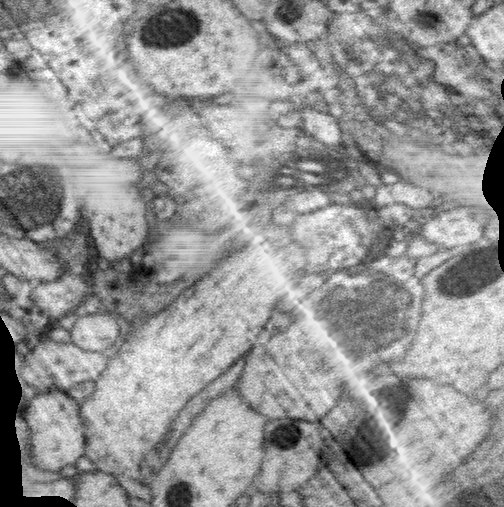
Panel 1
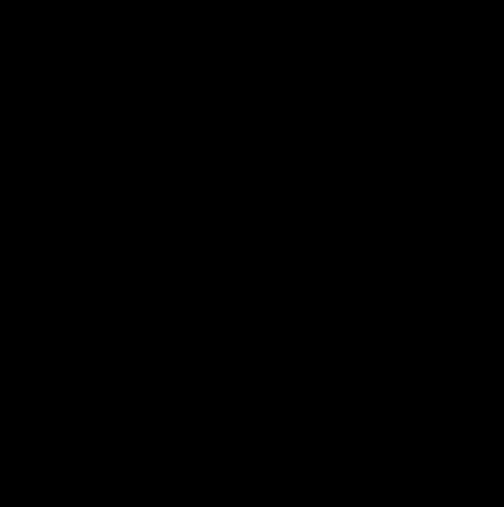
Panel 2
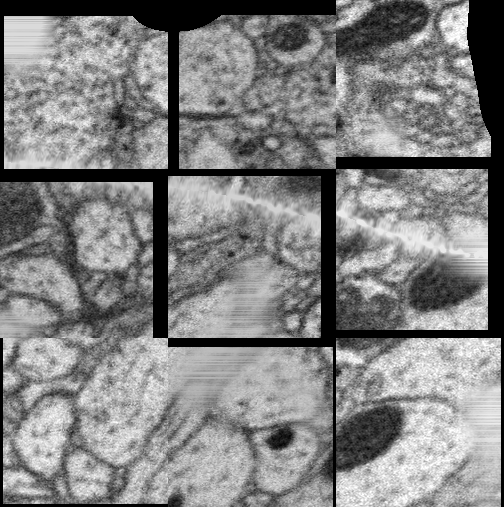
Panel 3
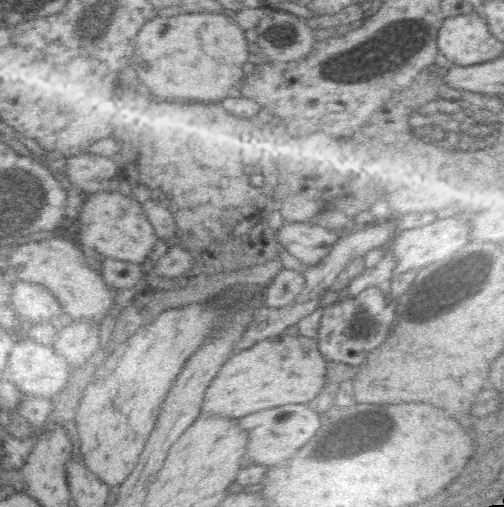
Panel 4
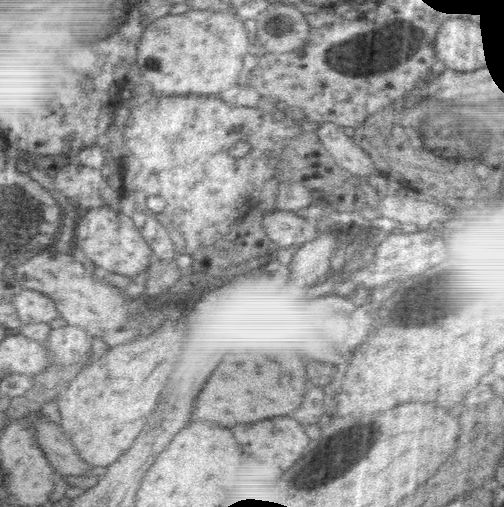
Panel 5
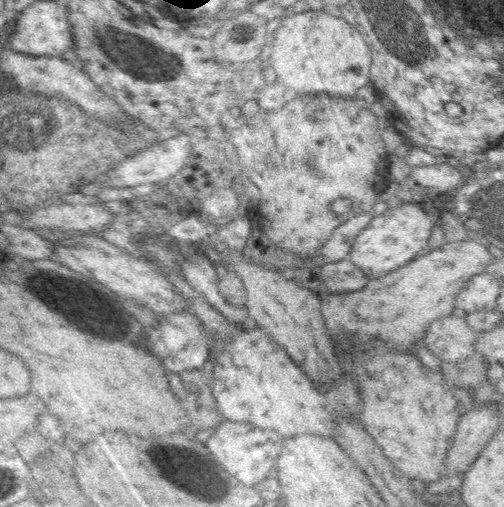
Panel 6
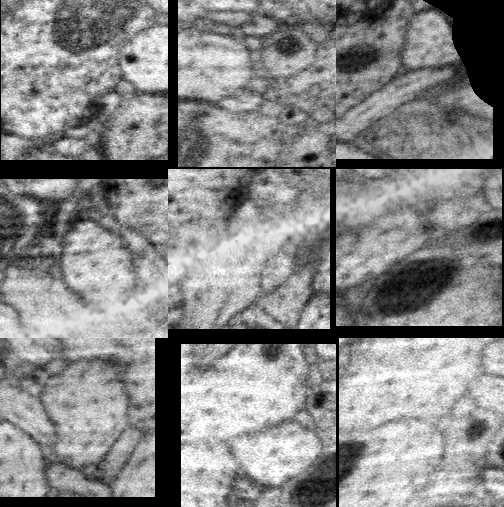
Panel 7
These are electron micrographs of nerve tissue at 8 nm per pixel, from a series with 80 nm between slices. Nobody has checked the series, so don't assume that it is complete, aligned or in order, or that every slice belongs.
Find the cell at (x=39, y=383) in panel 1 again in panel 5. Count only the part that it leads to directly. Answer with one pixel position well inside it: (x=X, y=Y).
(x=19, y=355)

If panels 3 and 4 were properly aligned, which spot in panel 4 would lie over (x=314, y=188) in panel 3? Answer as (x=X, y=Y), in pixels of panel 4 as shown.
(x=340, y=181)

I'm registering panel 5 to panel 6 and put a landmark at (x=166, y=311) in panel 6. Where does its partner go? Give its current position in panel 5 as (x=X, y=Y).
(x=340, y=300)

